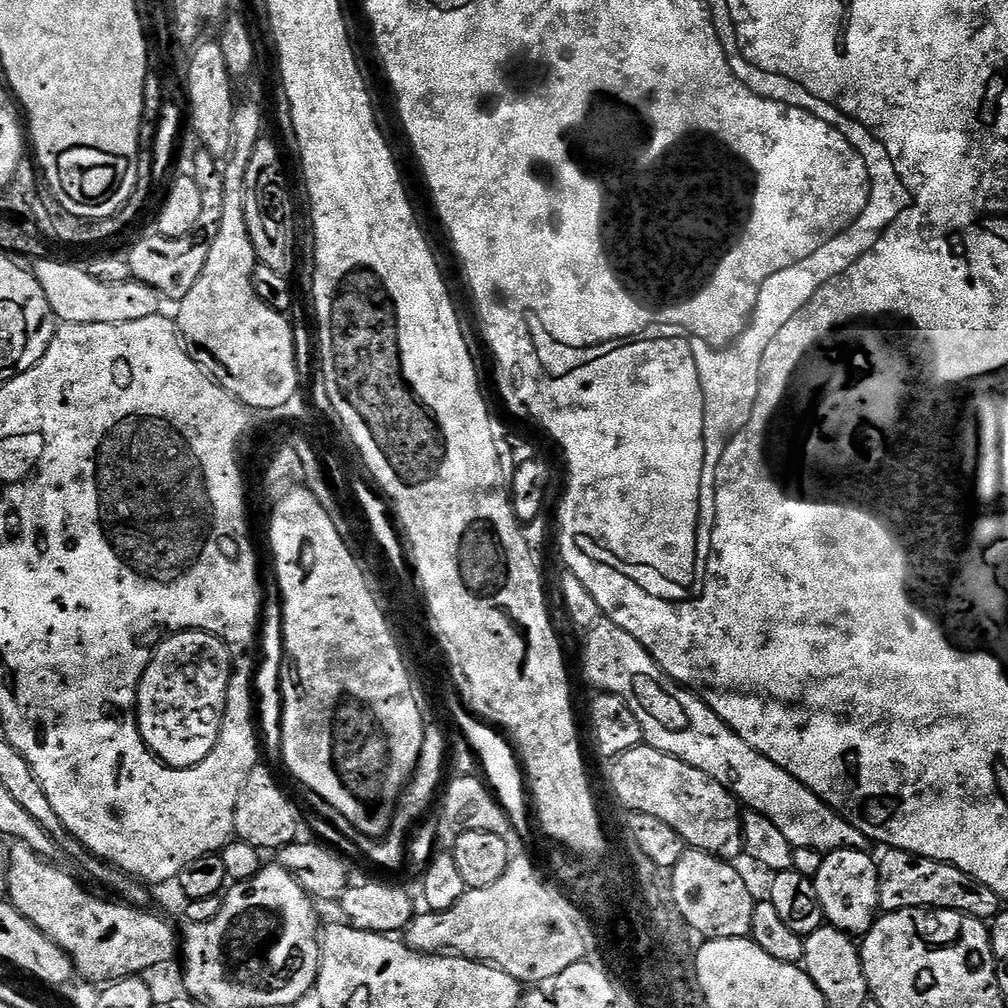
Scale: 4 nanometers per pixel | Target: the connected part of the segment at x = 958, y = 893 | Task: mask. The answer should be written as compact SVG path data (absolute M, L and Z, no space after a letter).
M897 848L883 854L885 856L878 860L878 894L884 912L897 912L903 908L941 908L985 922L991 922L1000 915L1000 896L994 894L986 882L978 882L978 878L966 874L966 870L958 870L958 866L916 856L913 852L903 852Z

